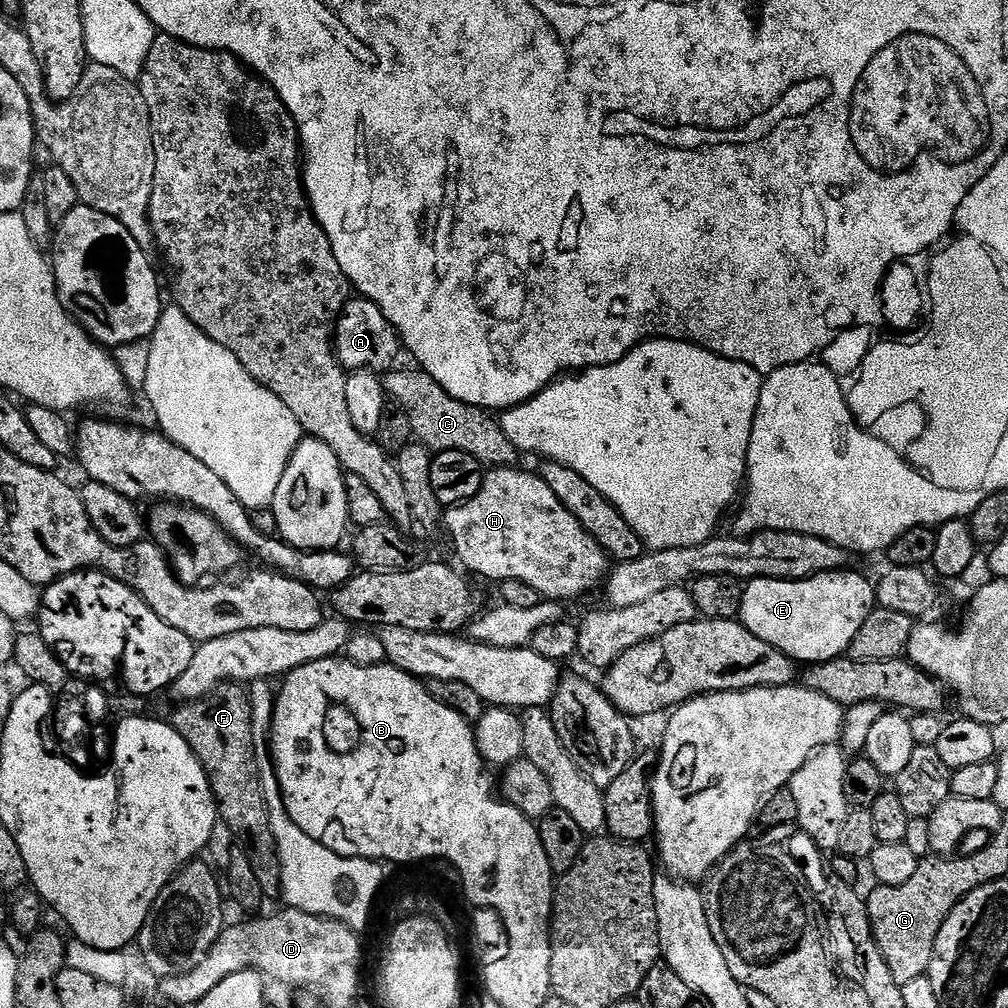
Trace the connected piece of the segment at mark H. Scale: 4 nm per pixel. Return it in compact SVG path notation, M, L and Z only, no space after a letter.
M520 466L491 469L484 477L482 490L478 490L478 494L466 503L449 507L442 524L446 532L448 528L448 536L452 539L452 548L456 551L457 558L465 564L463 567L473 577L485 576L494 582L524 582L548 602L576 600L579 596L594 591L599 584L601 587L610 571L608 553L602 550L602 546L598 546L582 522L578 522L578 518L574 518L574 514L562 506L558 494L546 486L539 474L535 471L523 472Z

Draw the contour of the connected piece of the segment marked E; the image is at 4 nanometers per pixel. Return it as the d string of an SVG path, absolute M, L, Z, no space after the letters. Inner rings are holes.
M852 571L827 572L805 580L747 581L739 619L762 642L770 642L801 665L836 660L847 653L854 634L877 607L875 583Z

